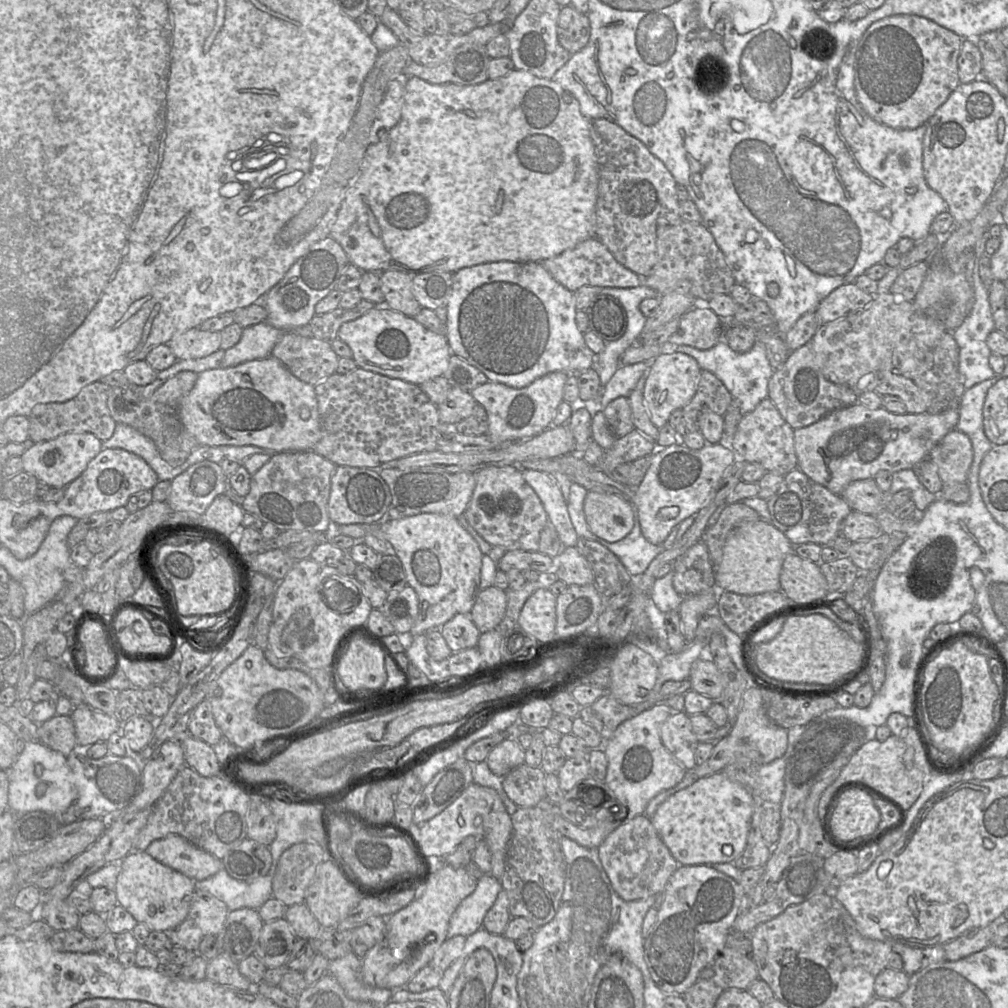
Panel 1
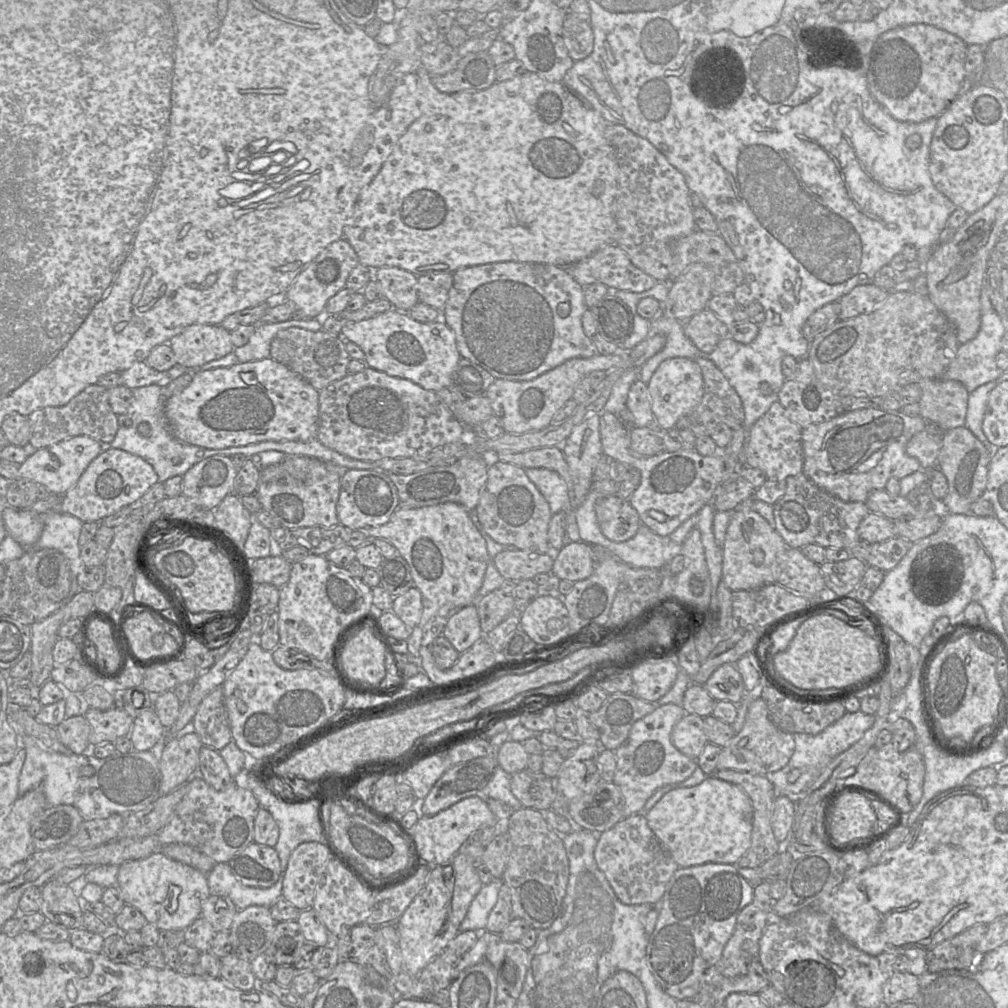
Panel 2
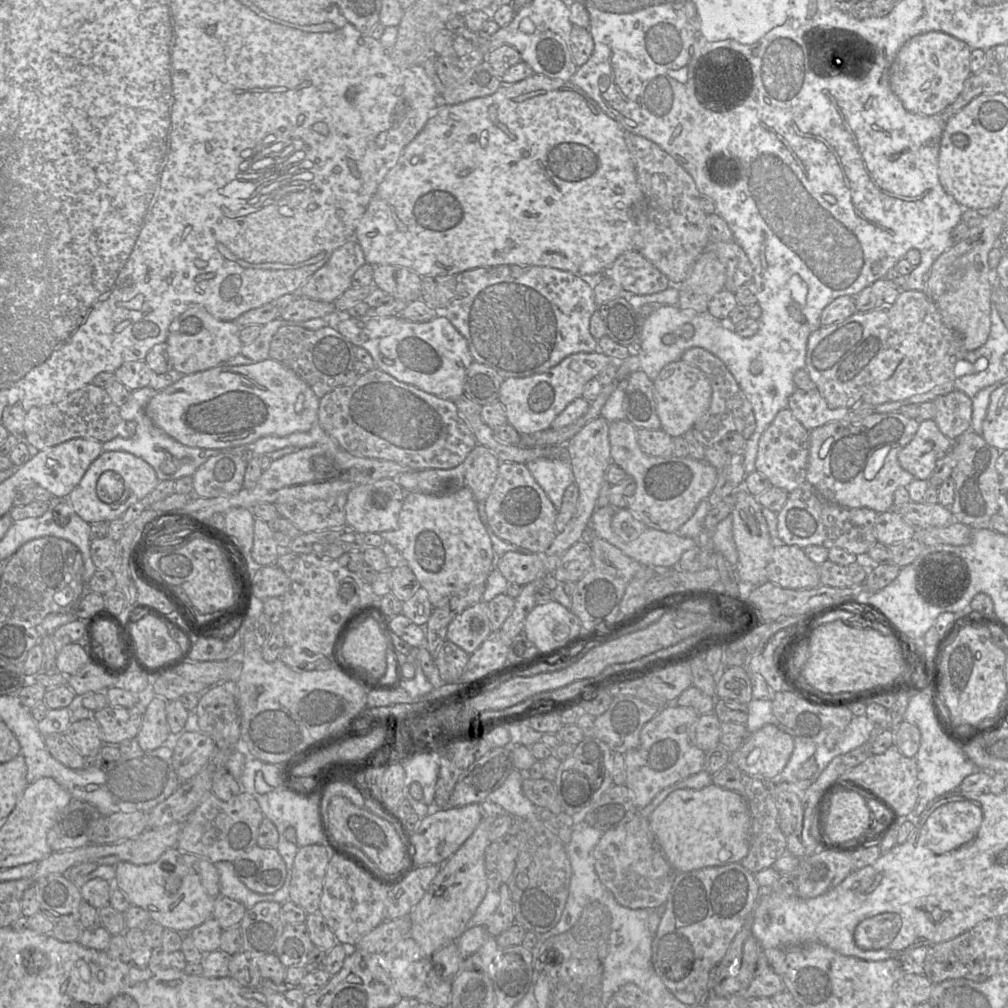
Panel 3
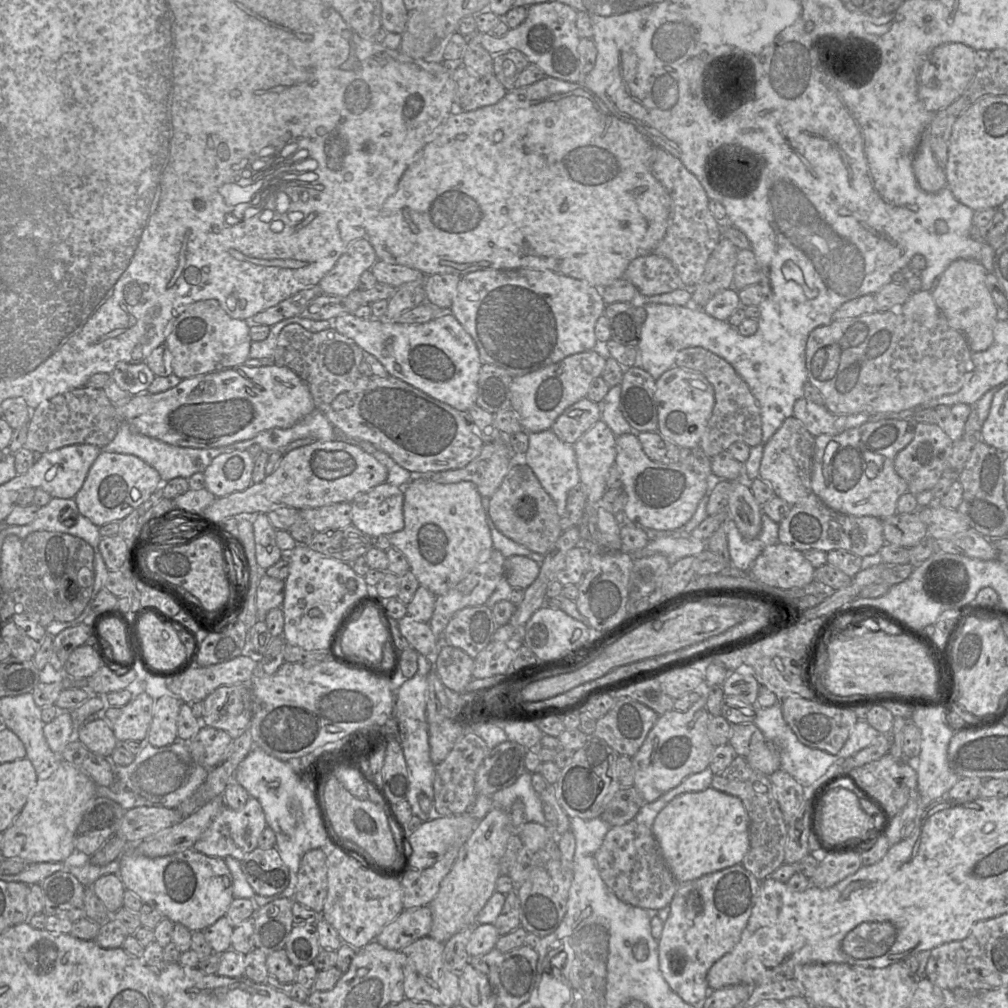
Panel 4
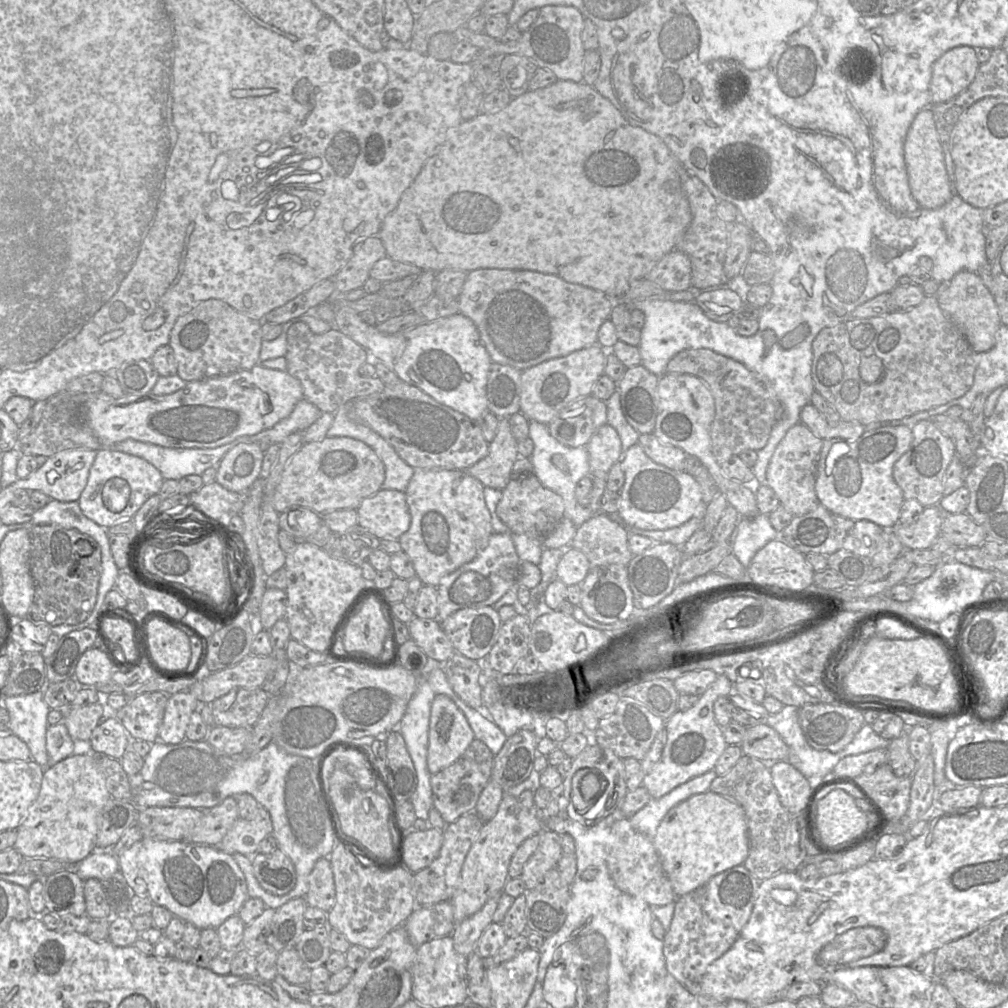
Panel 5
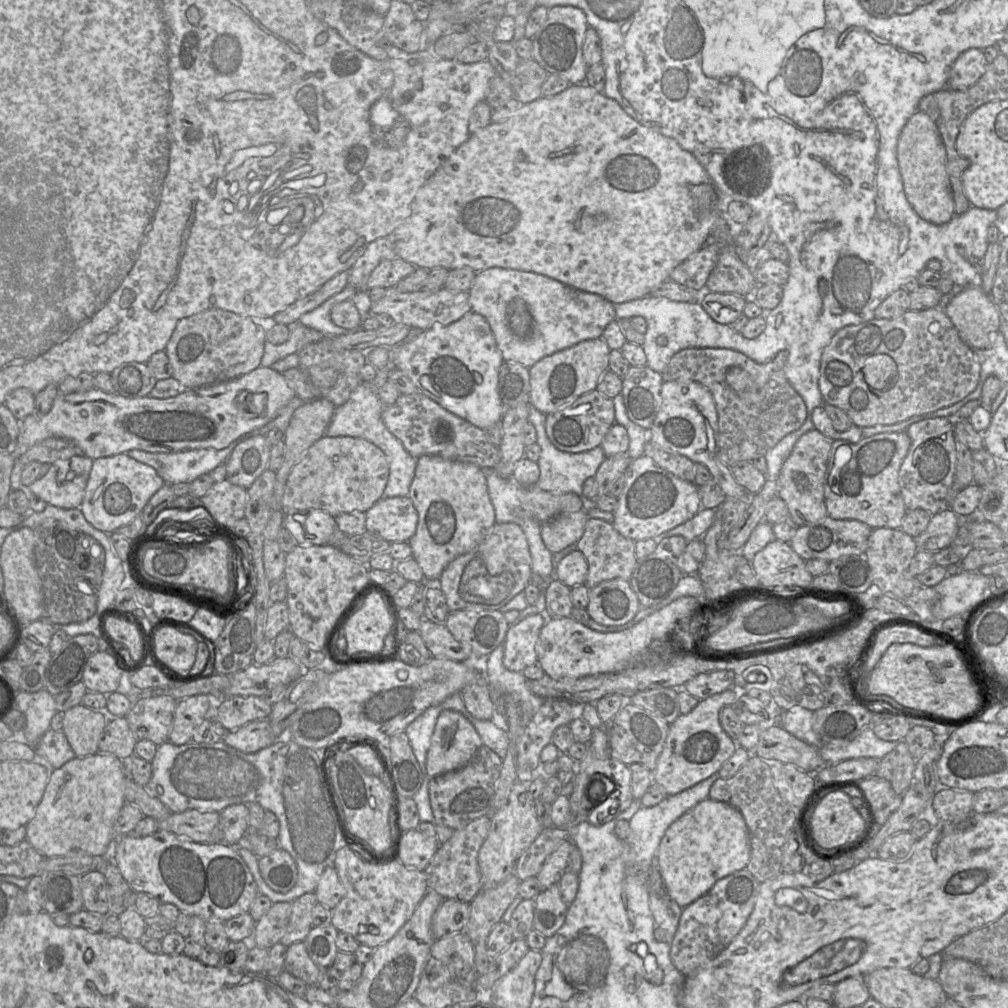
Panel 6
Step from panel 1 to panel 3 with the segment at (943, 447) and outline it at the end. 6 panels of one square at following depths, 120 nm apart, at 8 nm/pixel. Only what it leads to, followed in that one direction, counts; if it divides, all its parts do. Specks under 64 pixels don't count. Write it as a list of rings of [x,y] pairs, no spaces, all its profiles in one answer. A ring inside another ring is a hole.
[[[973,430],[965,431],[952,442],[951,452],[954,455],[955,467],[951,477],[955,482],[955,498],[950,510],[956,521],[972,529],[990,528],[991,518],[1000,513],[999,475],[996,462],[1001,451],[989,445]]]

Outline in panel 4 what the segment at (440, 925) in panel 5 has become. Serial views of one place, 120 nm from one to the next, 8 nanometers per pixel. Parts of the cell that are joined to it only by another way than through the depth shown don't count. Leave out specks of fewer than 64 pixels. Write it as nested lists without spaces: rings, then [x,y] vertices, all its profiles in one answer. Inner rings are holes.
[[[429,906],[404,909],[374,939],[386,949],[401,951],[416,940],[429,936],[432,912]]]

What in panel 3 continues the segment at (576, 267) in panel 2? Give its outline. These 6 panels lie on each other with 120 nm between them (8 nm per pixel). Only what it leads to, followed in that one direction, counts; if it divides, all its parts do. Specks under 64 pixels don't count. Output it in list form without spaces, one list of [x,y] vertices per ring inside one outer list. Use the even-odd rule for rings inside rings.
[[[636,250],[618,256],[602,276],[616,281],[624,291],[637,295],[661,292],[671,285],[667,276]]]

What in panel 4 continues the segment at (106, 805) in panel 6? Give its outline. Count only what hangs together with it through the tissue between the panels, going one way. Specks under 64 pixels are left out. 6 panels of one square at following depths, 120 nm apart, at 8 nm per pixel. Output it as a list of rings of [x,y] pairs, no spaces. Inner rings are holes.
[[[62,760],[58,769],[48,778],[38,780],[28,796],[21,813],[3,832],[1,857],[20,859],[28,865],[39,862],[64,862],[75,851],[74,838],[88,802],[96,796],[96,783],[85,772]]]

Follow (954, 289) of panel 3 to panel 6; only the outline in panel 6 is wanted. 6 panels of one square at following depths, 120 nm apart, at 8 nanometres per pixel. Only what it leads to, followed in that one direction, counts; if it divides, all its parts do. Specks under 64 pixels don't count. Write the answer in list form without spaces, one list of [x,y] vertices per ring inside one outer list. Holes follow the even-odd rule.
[[[979,285],[964,287],[945,307],[945,313],[957,329],[961,339],[973,350],[991,346],[992,338],[1000,330],[1001,315],[990,297]]]

